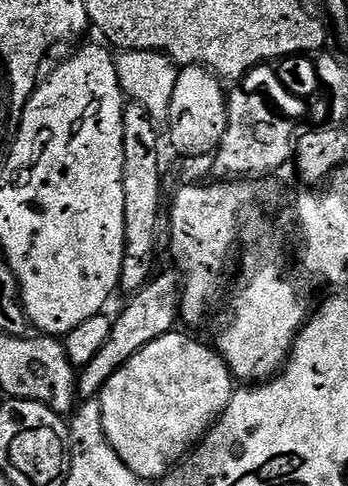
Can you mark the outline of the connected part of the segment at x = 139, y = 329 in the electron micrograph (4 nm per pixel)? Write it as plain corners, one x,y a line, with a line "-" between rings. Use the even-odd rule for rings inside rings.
160,272
147,286
130,298
131,301
123,309
123,314
111,322
109,339
105,339
105,347
97,351
93,363
82,366
77,377
77,393
83,399
95,399
103,391
110,377
119,370
137,351
141,351
149,343
161,339
176,328
179,316
179,295
181,278
178,272
-
159,277
159,278
158,278
-
176,321
176,325
175,325

